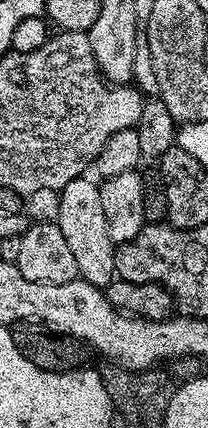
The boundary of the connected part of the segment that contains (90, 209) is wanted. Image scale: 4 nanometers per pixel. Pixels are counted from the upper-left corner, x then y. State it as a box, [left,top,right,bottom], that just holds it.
[55,177,117,289]

